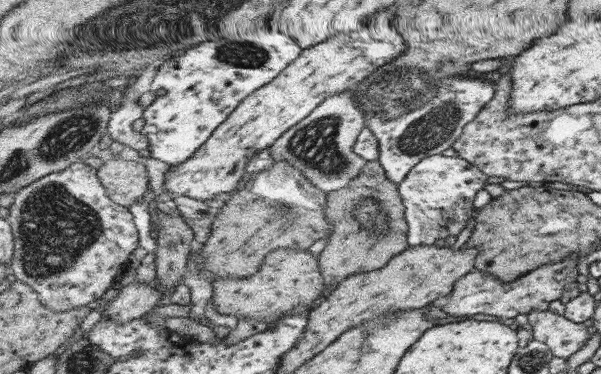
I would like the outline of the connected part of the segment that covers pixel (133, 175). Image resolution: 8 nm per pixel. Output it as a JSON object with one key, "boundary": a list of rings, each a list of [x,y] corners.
{"boundary":[[[110,159],[100,167],[99,177],[112,200],[129,207],[150,191],[151,177],[147,170],[147,165],[134,160]]]}

